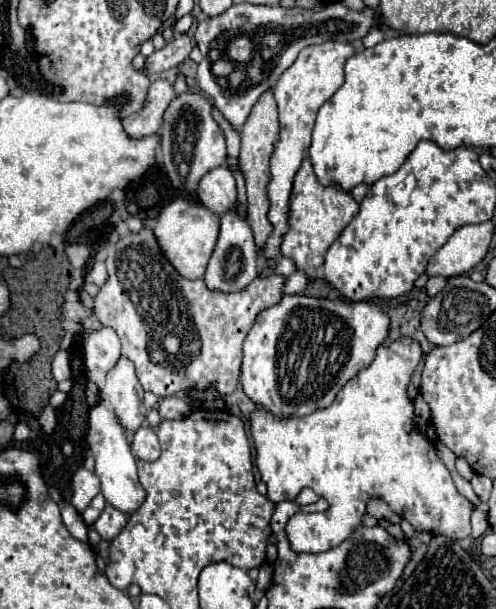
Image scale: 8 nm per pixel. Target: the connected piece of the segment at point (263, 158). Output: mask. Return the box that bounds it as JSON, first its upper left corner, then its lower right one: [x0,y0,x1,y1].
[240,91,278,249]

